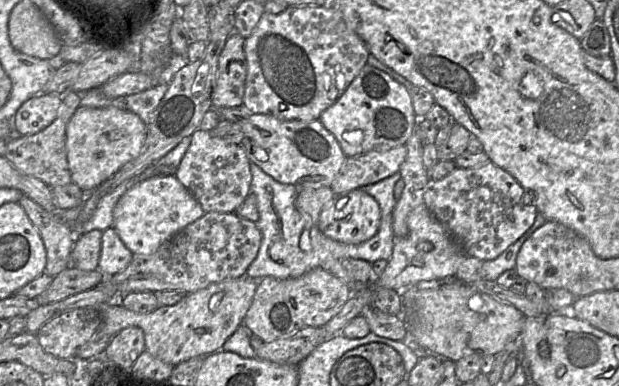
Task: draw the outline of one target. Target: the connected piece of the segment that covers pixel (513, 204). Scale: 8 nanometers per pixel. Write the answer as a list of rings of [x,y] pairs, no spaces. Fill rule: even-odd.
[[[491,161],[473,168],[456,167],[440,180],[430,179],[424,193],[424,204],[442,223],[463,252],[481,261],[493,260],[518,241],[529,229],[538,214],[533,194],[506,170]]]

